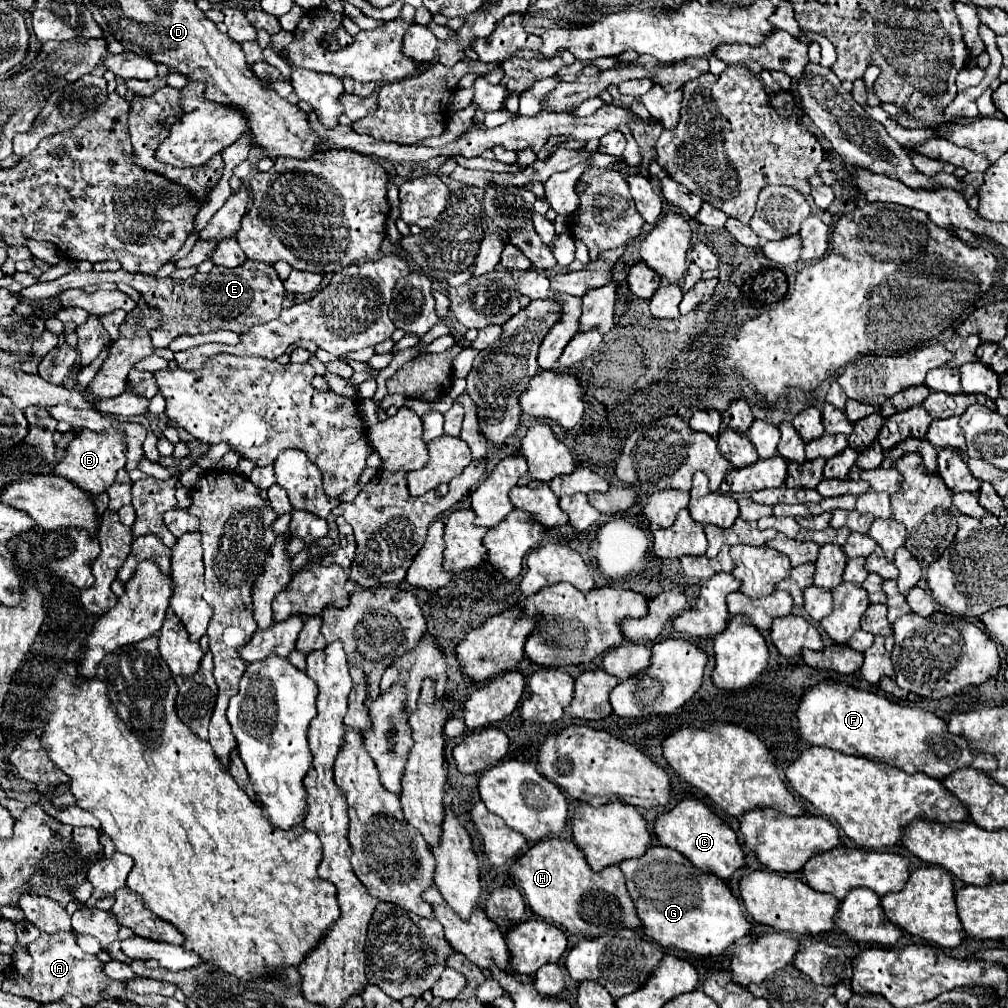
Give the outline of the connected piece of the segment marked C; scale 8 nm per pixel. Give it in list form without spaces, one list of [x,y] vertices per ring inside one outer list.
[[[684,799],[674,809],[662,813],[654,821],[654,835],[662,845],[680,851],[698,869],[714,873],[720,879],[730,879],[734,871],[744,865],[744,853],[738,845],[738,835],[728,825],[724,825],[724,821],[700,799]]]

